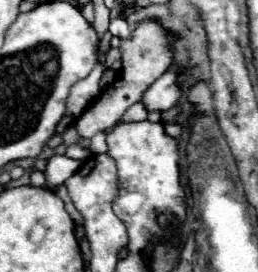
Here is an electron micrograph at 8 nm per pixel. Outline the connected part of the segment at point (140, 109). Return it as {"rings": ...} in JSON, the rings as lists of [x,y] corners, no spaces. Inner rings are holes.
{"rings":[[[143,102],[133,104],[121,118],[123,122],[137,122],[137,120],[151,120],[151,122],[159,122],[161,120],[161,112],[147,112],[147,108],[143,106]]]}

